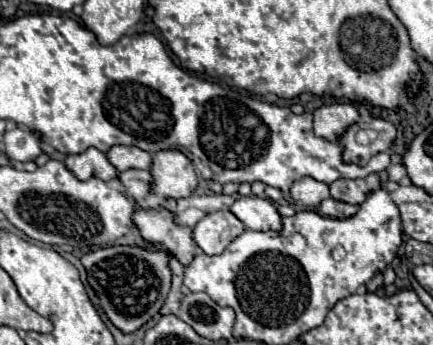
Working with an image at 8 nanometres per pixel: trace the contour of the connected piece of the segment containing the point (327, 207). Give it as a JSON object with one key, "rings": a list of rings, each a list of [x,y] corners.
{"rings":[[[327,198],[327,200],[323,200],[319,204],[319,212],[323,216],[331,216],[331,218],[349,218],[349,216],[353,216],[357,212],[357,206],[351,206],[351,204]]]}

